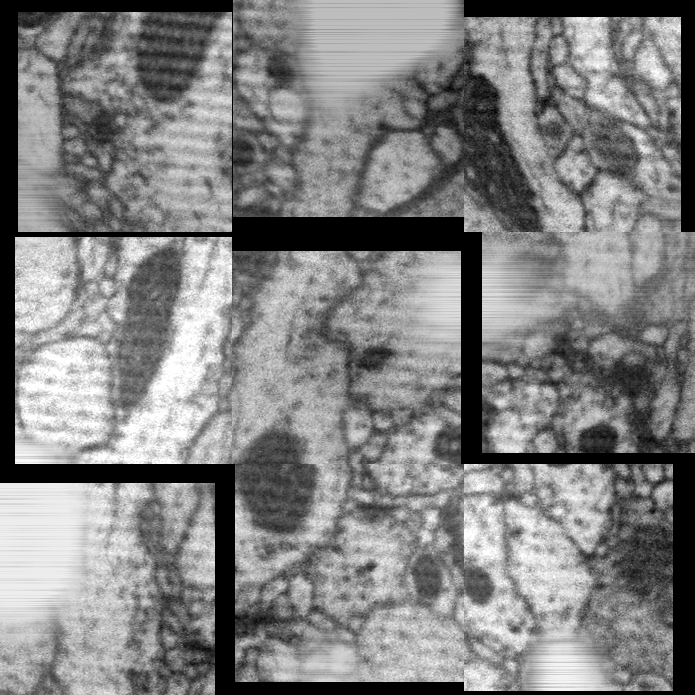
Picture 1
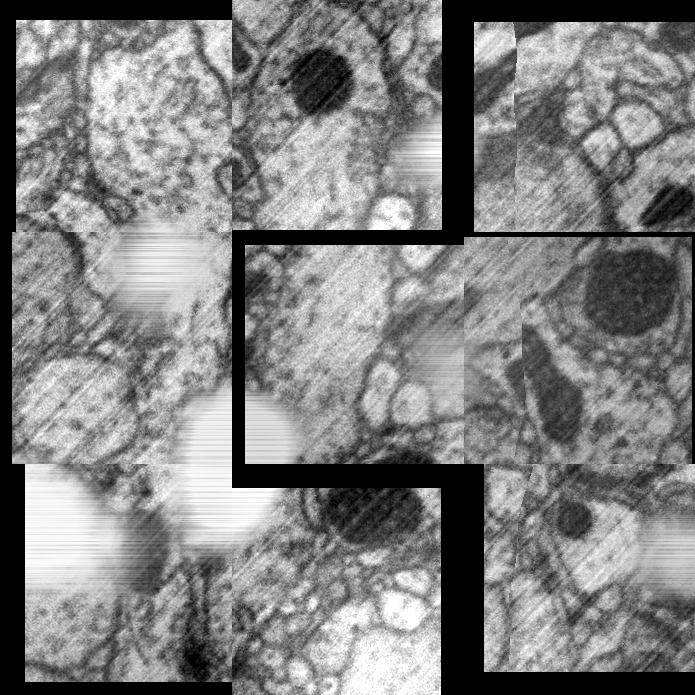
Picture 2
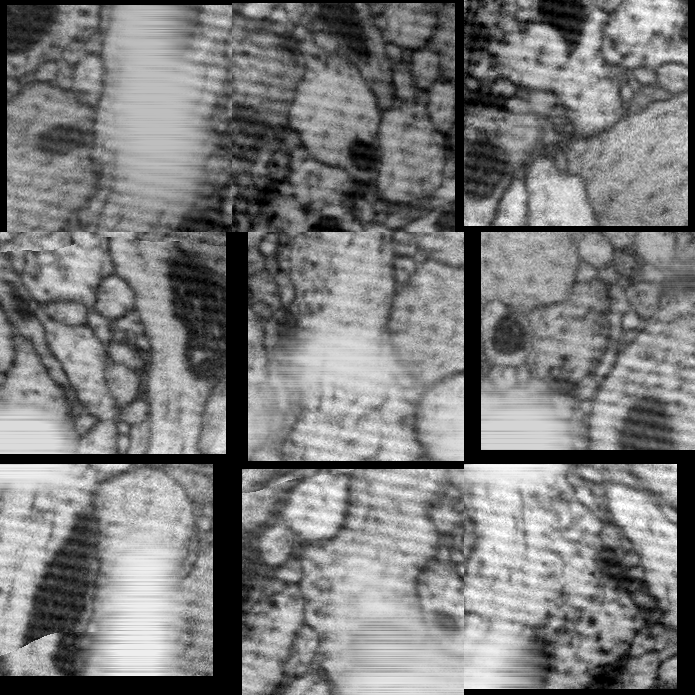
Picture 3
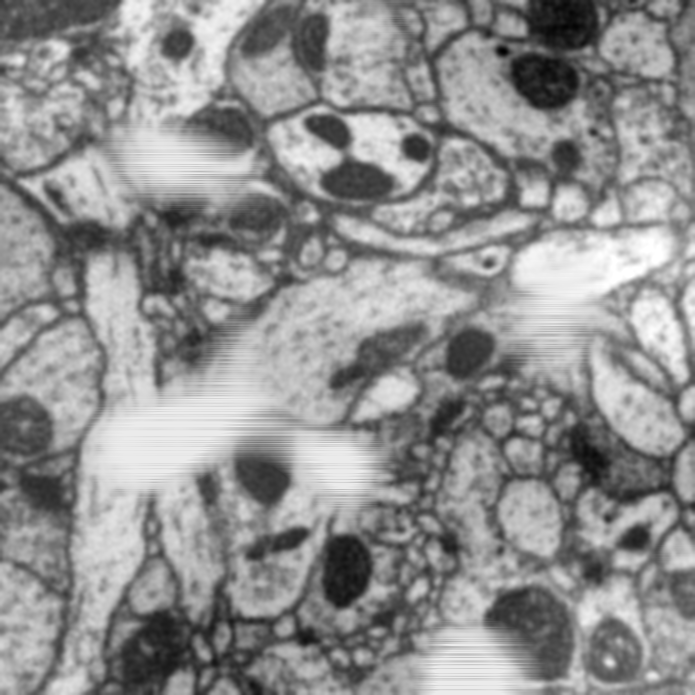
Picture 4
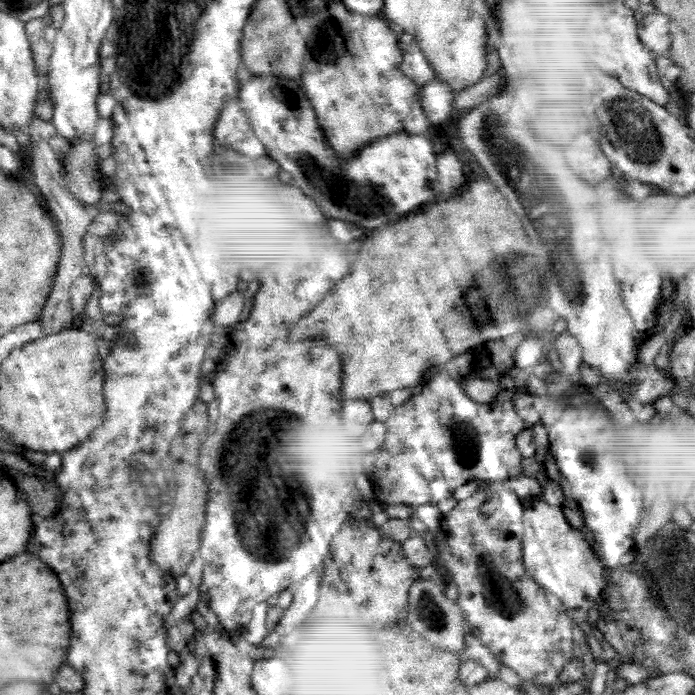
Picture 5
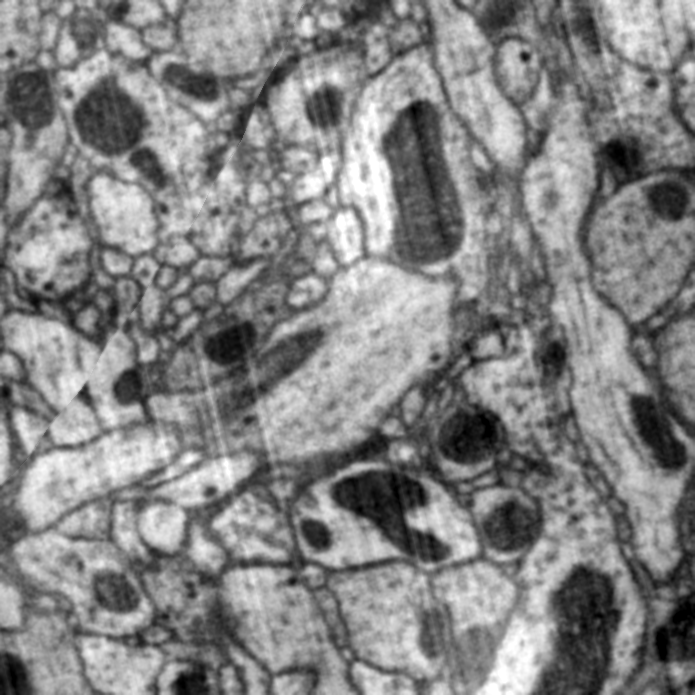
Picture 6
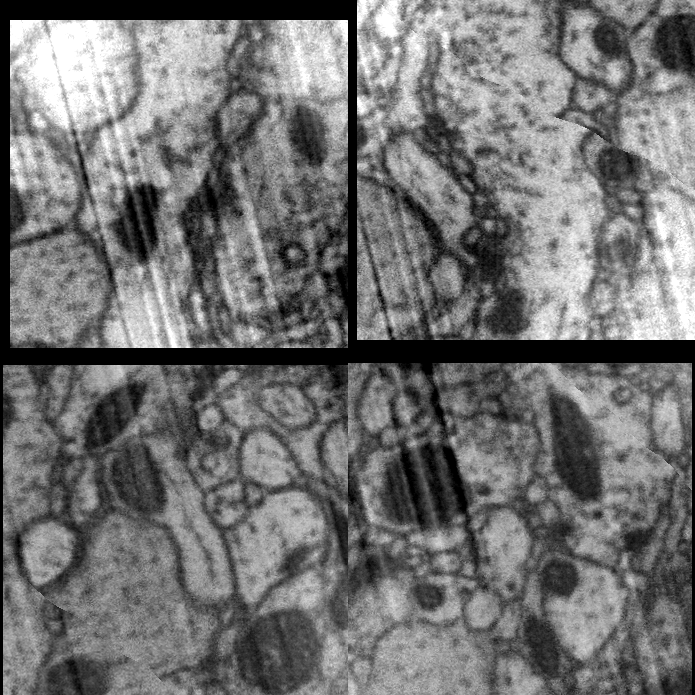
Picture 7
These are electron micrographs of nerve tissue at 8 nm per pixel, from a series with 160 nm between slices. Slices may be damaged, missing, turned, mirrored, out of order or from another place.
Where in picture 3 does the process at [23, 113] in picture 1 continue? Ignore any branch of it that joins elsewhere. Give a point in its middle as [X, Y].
[662, 549]

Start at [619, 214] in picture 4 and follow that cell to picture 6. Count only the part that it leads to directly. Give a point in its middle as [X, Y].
[123, 534]

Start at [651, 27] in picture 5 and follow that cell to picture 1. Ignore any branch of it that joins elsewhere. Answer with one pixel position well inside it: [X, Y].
[649, 63]

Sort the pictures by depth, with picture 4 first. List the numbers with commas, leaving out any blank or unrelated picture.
4, 6, 5, 1, 3, 7, 2

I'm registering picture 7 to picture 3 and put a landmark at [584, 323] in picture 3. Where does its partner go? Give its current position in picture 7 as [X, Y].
[358, 618]

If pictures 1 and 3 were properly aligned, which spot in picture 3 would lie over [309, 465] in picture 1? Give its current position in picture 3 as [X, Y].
[621, 439]

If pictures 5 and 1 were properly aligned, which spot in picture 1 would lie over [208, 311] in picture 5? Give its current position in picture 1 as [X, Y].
[223, 316]

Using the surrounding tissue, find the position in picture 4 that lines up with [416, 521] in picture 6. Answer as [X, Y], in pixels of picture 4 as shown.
[319, 151]

